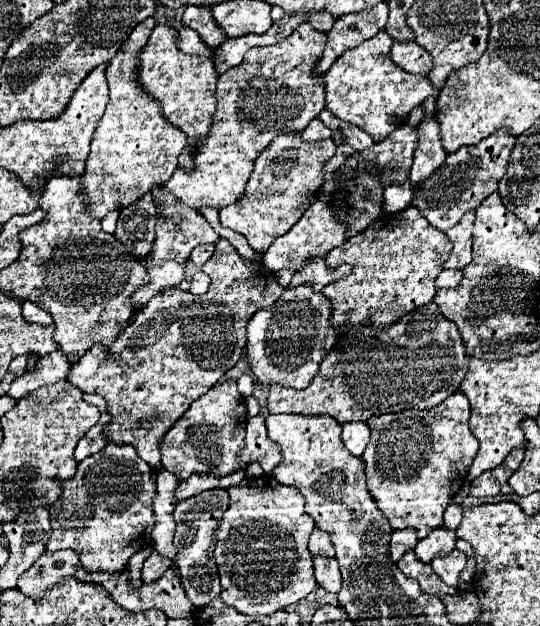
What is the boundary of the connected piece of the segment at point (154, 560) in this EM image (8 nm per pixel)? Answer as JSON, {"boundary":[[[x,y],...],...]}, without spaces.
{"boundary":[[[152,551],[150,553],[150,557],[144,561],[144,565],[142,565],[142,581],[156,581],[158,577],[162,577],[162,573],[166,571],[166,569],[170,569],[172,567],[172,561],[170,559],[166,559],[164,555],[160,555],[160,553],[156,553],[156,551]]]}

